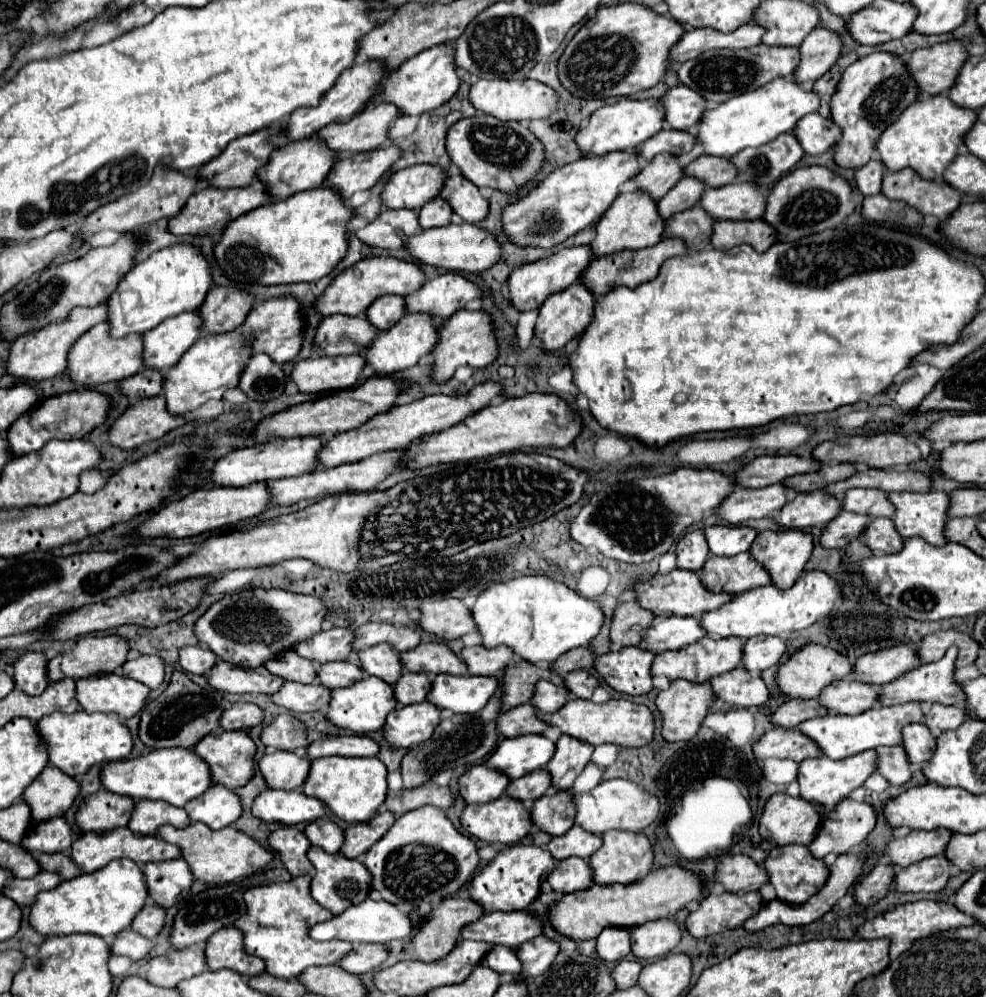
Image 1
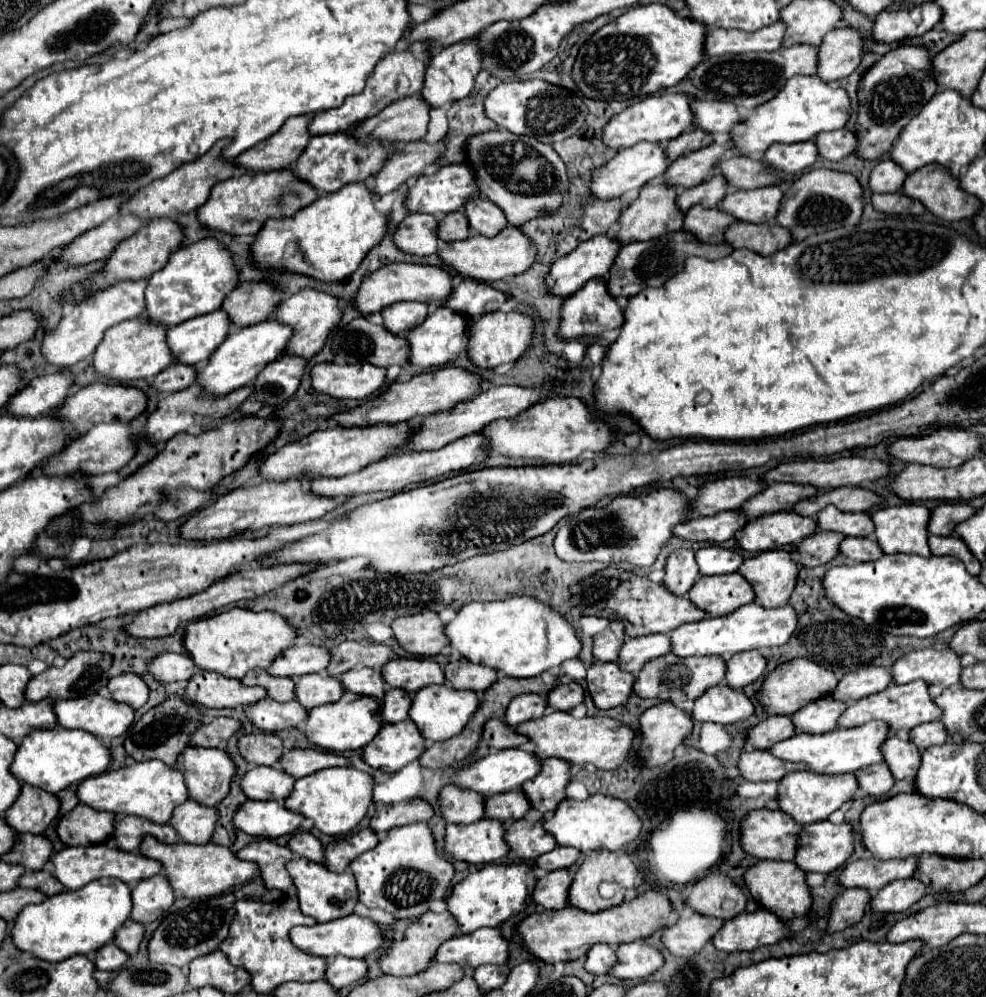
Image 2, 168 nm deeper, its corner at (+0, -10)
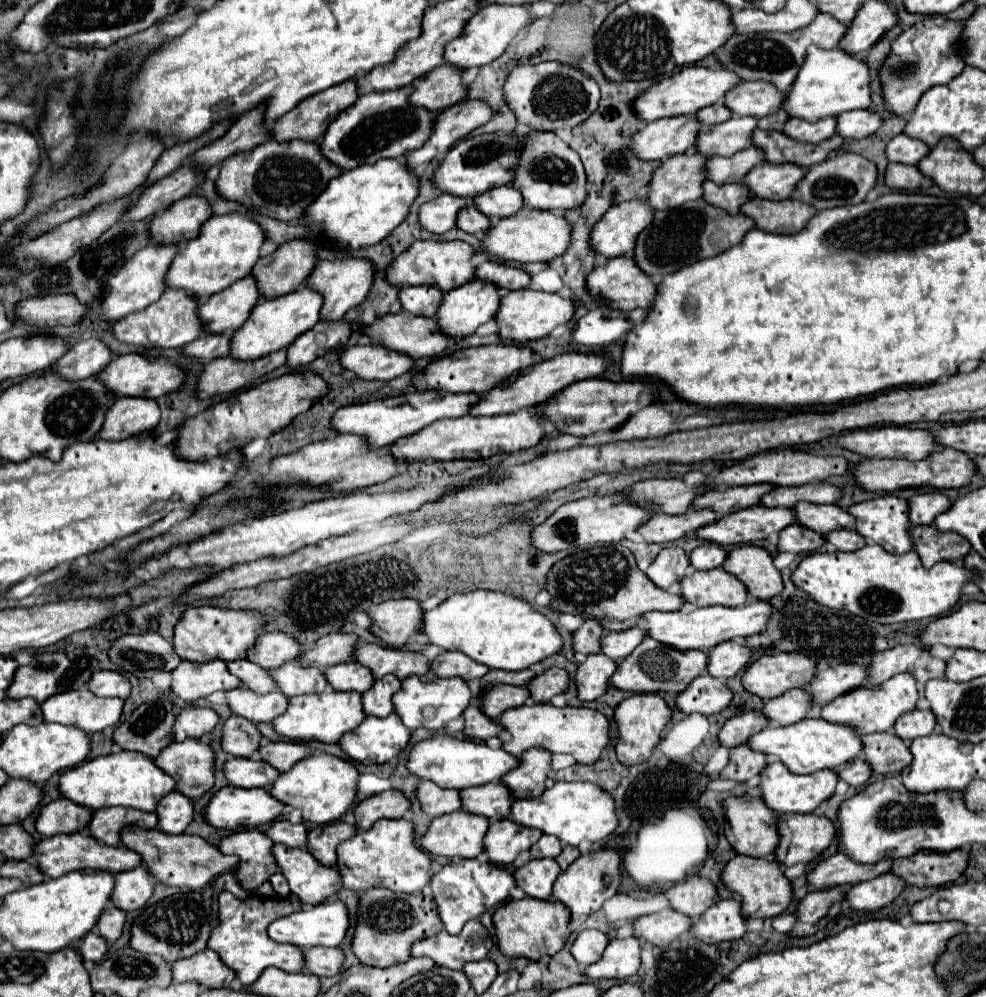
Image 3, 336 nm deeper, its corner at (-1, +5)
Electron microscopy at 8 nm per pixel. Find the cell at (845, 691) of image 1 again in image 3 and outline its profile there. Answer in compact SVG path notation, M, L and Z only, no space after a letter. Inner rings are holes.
M790 690L774 700L764 702L764 708L760 712L772 724L790 726L790 724L800 722L810 708L812 708L812 702L810 702L810 696L806 694L806 690Z

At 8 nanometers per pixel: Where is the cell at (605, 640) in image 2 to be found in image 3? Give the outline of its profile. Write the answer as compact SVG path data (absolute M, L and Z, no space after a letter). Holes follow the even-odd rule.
M586 618L584 624L574 632L572 650L580 654L596 654L600 652L600 638L602 638L600 624L592 618Z

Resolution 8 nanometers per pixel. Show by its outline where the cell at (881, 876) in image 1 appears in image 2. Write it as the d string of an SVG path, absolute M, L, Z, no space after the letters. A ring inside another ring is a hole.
M853 887L853 889L845 889L841 891L835 901L831 903L831 915L829 915L829 933L835 931L843 931L851 925L855 925L857 921L861 921L861 917L865 915L865 909L869 905L871 893L867 893L865 889Z

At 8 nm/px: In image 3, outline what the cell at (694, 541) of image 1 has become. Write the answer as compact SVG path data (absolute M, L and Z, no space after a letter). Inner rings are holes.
M666 546L660 550L652 566L646 570L646 576L658 584L658 588L668 590L674 582L678 582L690 566L686 552L678 546Z

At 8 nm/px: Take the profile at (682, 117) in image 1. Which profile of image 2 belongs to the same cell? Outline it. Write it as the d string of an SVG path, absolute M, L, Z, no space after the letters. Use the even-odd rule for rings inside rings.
M693 99L691 111L693 111L693 127L703 129L707 133L727 133L741 119L741 113L737 111L735 105L721 101Z

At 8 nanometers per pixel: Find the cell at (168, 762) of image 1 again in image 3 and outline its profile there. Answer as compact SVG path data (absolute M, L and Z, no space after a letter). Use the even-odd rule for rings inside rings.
M118 752L86 760L80 766L66 770L58 778L58 790L64 798L90 810L100 810L108 806L128 806L144 812L154 812L158 800L174 790L174 780L168 774L160 772L152 758L140 752Z

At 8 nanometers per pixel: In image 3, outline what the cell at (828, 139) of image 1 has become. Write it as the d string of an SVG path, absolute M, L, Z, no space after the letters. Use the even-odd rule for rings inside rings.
M872 110L842 112L842 116L838 116L838 134L852 140L872 136L880 126L882 126L882 116Z

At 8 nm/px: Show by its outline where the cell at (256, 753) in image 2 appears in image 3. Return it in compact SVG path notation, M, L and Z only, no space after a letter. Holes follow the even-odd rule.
M230 716L224 726L222 726L222 740L220 746L226 754L230 756L254 756L258 742L260 742L260 732L256 730L256 724L240 718L240 716Z

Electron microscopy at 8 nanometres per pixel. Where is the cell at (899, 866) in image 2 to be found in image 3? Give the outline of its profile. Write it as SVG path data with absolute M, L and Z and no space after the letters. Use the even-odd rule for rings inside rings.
M842 852L822 860L806 874L806 882L812 890L826 890L834 886L852 886L864 880L872 880L888 872L892 860L880 860L876 864L858 864Z

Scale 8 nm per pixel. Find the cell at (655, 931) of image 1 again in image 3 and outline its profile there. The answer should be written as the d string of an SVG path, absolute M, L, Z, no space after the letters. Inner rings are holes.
M634 936L624 938L624 940L612 940L600 962L594 962L586 966L582 972L590 980L600 980L600 978L610 978L610 980L624 980L630 978L638 972L640 966L640 942Z

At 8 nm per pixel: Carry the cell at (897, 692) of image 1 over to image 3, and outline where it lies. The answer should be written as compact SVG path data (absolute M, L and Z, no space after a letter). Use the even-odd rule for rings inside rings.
M898 674L898 676L886 680L880 686L856 688L852 692L846 692L844 696L838 696L836 700L832 700L830 704L826 704L822 708L820 718L826 720L826 722L850 726L860 736L870 734L870 732L886 732L894 726L894 722L900 714L910 712L910 710L916 708L916 700L918 700L918 690L916 690L914 678L910 674Z

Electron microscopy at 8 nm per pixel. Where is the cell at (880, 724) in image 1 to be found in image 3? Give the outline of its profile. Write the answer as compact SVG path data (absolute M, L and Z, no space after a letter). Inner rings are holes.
M806 718L792 726L768 726L766 730L750 736L748 746L754 748L754 752L780 758L780 762L792 774L812 774L824 768L836 768L844 762L854 760L862 752L862 740L858 732L850 732L850 726L844 728L838 724L830 724L822 718Z

